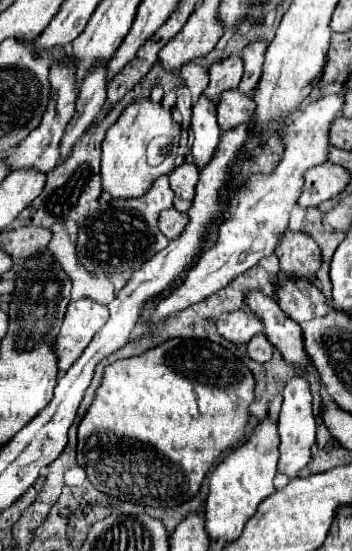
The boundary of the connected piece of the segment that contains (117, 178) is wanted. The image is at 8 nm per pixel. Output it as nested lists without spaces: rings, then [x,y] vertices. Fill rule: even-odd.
[[[139,97],[123,109],[119,119],[107,129],[101,155],[101,179],[111,197],[141,197],[153,181],[175,169],[175,157],[181,141],[181,123],[173,119],[171,109],[149,97]]]

